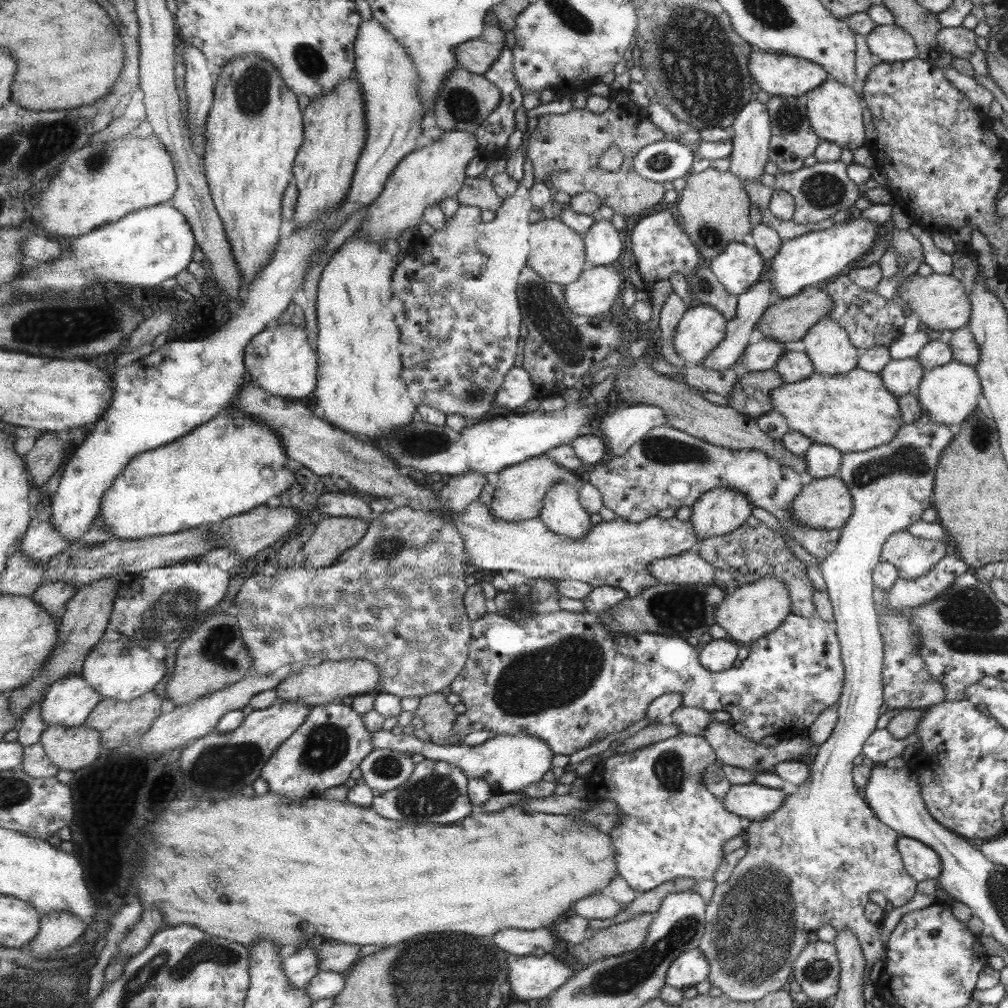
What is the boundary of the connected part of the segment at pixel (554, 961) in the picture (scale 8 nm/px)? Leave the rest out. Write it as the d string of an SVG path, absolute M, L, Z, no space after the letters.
M509 953L506 957L506 966L513 998L521 1002L545 999L573 972L564 959L557 958L552 953L545 953L541 957Z

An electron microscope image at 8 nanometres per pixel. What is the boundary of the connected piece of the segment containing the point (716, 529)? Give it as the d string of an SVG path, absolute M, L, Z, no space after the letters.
M722 486L703 493L691 506L688 521L700 542L704 538L723 536L740 528L754 508L744 494Z

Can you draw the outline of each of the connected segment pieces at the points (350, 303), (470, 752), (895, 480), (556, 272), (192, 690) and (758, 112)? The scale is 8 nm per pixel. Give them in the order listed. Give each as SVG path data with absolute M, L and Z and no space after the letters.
M351 235L327 260L316 290L315 312L318 326L314 404L323 409L331 426L347 433L356 432L371 440L409 424L417 415L416 406L407 396L405 384L401 380L401 360L397 352L400 334L388 309L388 302L392 298L389 258L391 256L383 250L383 243L377 244L367 237Z
M378 730L372 732L372 740L374 748L388 748L392 751L400 753L412 752L415 754L421 754L427 760L437 760L441 762L448 762L453 766L456 766L459 770L463 771L465 778L482 778L490 787L493 794L505 794L505 792L518 792L518 790L524 790L524 788L532 789L535 782L541 781L541 775L545 774L552 766L552 750L543 742L540 738L529 736L528 734L510 734L497 733L493 735L489 740L477 744L475 746L469 744L459 745L445 745L441 746L437 743L429 742L428 740L422 741L417 739L415 735L410 734L395 734L393 735L386 730Z
M923 414L919 420L912 422L911 424L902 424L888 443L876 446L875 448L864 450L863 452L843 453L841 456L841 462L837 477L842 479L852 495L852 502L854 508L852 509L852 516L848 518L848 521L840 529L840 538L836 548L833 549L832 553L829 553L827 557L822 558L818 568L821 570L822 578L825 583L826 593L832 607L833 613L833 629L835 630L836 637L840 643L840 658L843 660L844 665L844 682L843 692L840 694L839 703L836 705L837 714L839 720L836 722L835 728L832 730L831 736L828 740L822 742L818 748L813 762L809 765L810 773L808 779L797 787L797 791L788 794L785 797L785 802L781 804L781 807L777 809L776 813L769 815L769 817L763 821L748 822L744 838L746 853L737 862L737 866L733 868L733 872L729 874L729 878L721 884L716 884L711 897L709 898L707 908L704 910L704 934L700 940L700 945L697 946L704 958L708 961L708 976L707 980L711 982L712 986L719 988L722 994L727 998L733 999L735 1002L753 1002L761 997L767 996L769 993L783 988L787 984L787 978L791 974L791 964L801 951L807 946L807 938L791 938L791 936L805 936L809 932L815 932L819 930L823 924L830 924L835 930L843 930L846 928L853 932L853 936L857 937L857 943L861 947L861 953L863 953L865 966L869 968L874 962L881 961L884 958L884 943L881 938L879 931L873 927L869 918L864 914L865 905L868 904L868 894L873 891L879 891L884 894L886 901L888 902L888 908L899 908L906 902L909 902L913 896L915 896L916 880L904 870L904 862L900 852L897 850L896 841L897 834L891 828L885 826L884 823L879 822L879 819L873 816L873 811L865 802L863 798L859 796L855 783L852 781L852 768L854 765L853 758L859 756L862 753L864 742L868 740L870 734L872 734L876 728L877 718L879 718L879 708L884 698L884 684L882 683L882 660L884 660L884 644L882 643L882 634L880 630L880 620L876 608L874 607L874 601L872 600L874 584L872 583L872 573L876 566L879 564L880 552L884 546L884 542L888 540L888 537L897 531L905 530L912 522L919 520L921 512L927 508L929 504L929 498L931 498L931 488L933 488L933 481L935 480L935 468L937 462L940 461L941 452L943 452L945 445L952 440L955 429L945 424L937 424L931 422Z
M543 219L531 224L531 236L528 237L531 247L527 264L543 280L565 286L575 282L587 266L584 251L584 237L565 226L559 219Z
M224 612L214 614L207 617L177 648L171 678L165 683L164 696L169 707L189 704L198 698L223 690L230 684L235 684L249 674L251 668L252 662L245 650L236 619L225 616Z
M756 99L748 102L732 123L731 150L728 156L727 171L736 175L740 180L759 181L763 172L763 166L768 161L768 142L770 139L770 125L768 112L764 104Z

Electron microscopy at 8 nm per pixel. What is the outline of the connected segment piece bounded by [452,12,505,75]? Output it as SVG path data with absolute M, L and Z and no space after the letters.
M493 14L485 16L484 29L473 40L455 45L452 53L459 68L476 75L483 75L489 65L496 60L500 50L505 47L504 31L495 22Z

